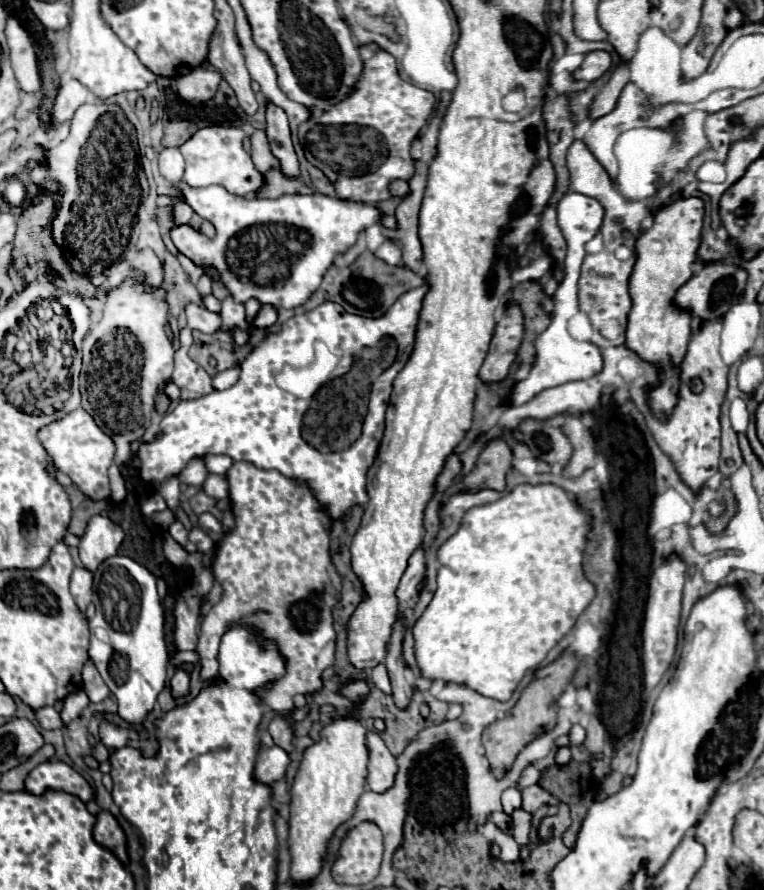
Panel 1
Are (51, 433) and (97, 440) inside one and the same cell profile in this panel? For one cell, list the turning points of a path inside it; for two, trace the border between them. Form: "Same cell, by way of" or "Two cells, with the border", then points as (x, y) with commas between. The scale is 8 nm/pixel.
Same cell, by way of (97, 437)

